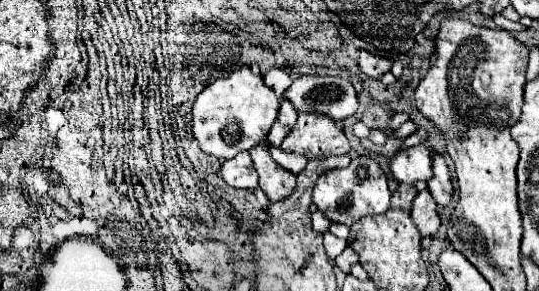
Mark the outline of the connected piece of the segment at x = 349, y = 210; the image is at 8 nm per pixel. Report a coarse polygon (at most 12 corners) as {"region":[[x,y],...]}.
{"region":[[357,156],[325,170],[313,202],[327,220],[351,226],[389,208],[381,164]]}

